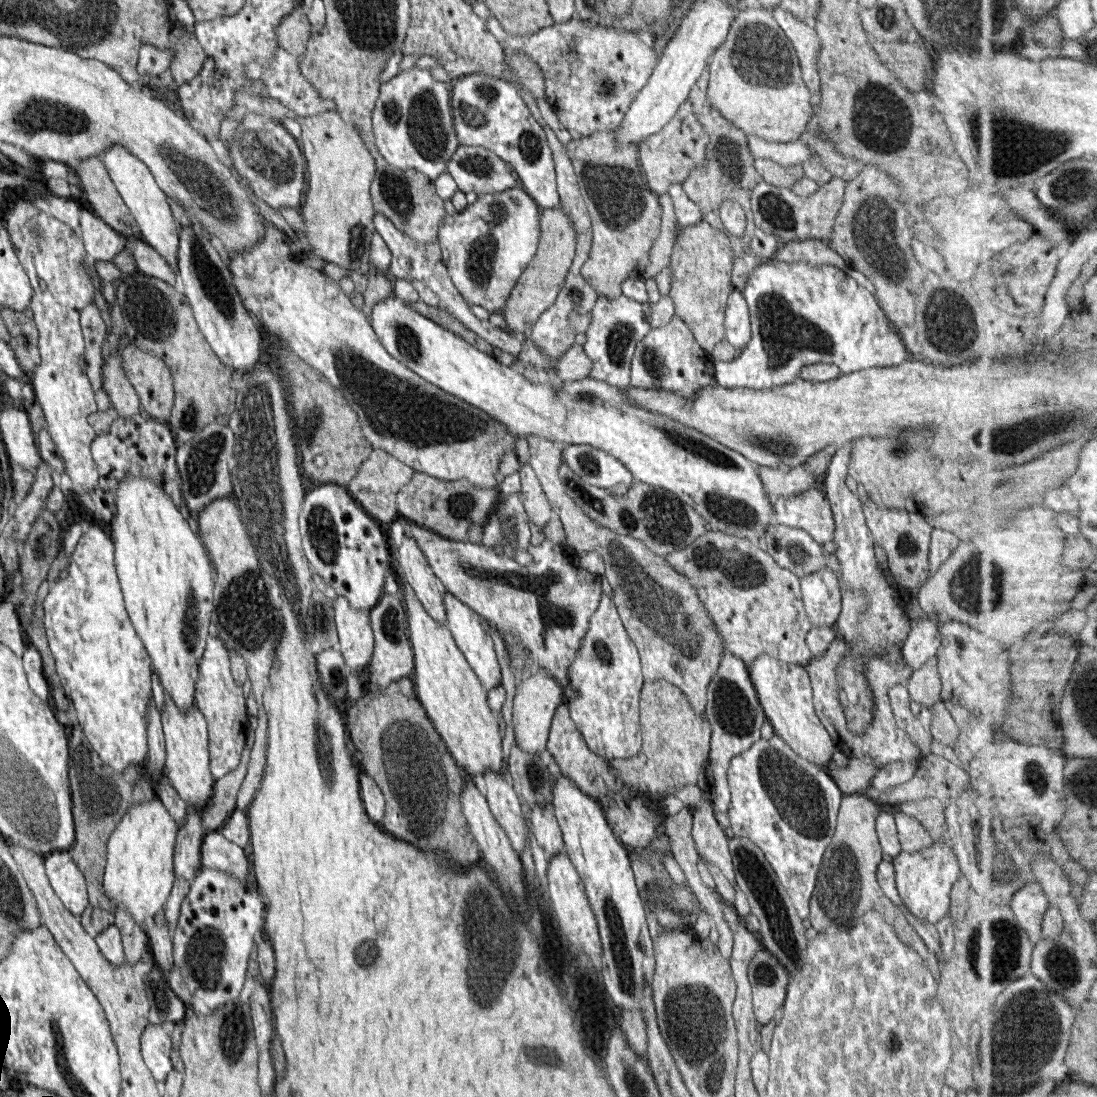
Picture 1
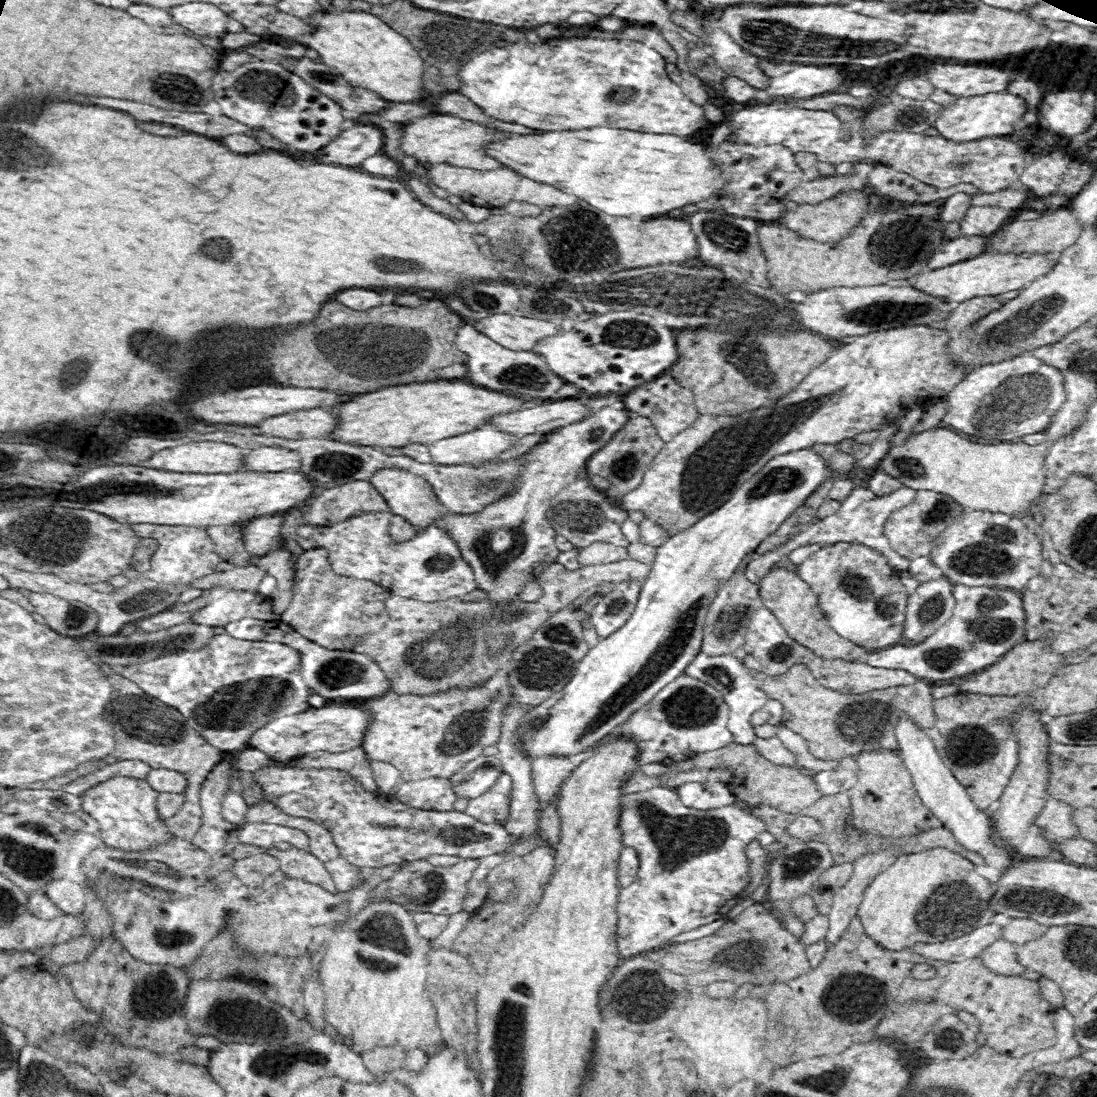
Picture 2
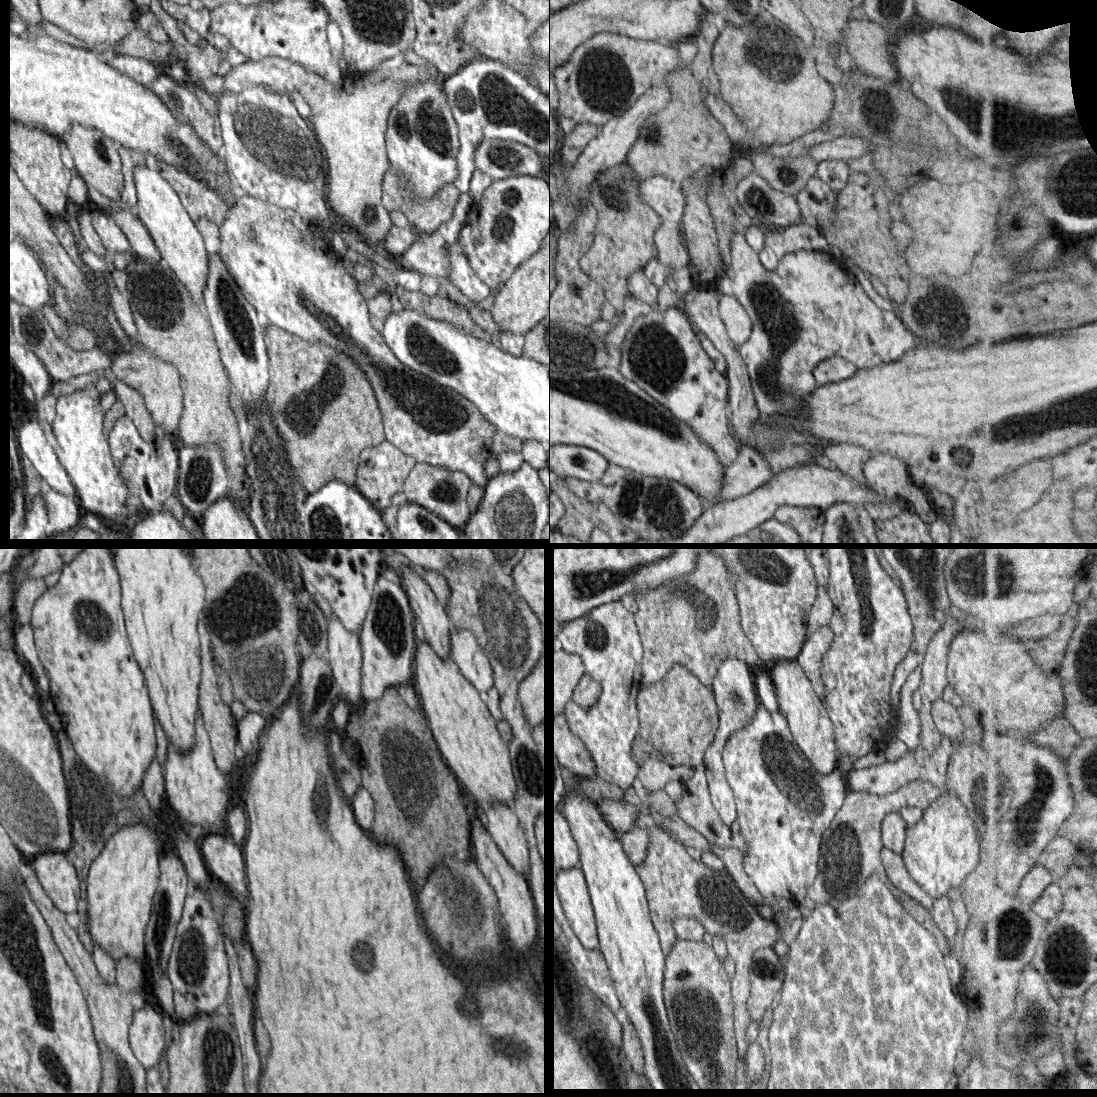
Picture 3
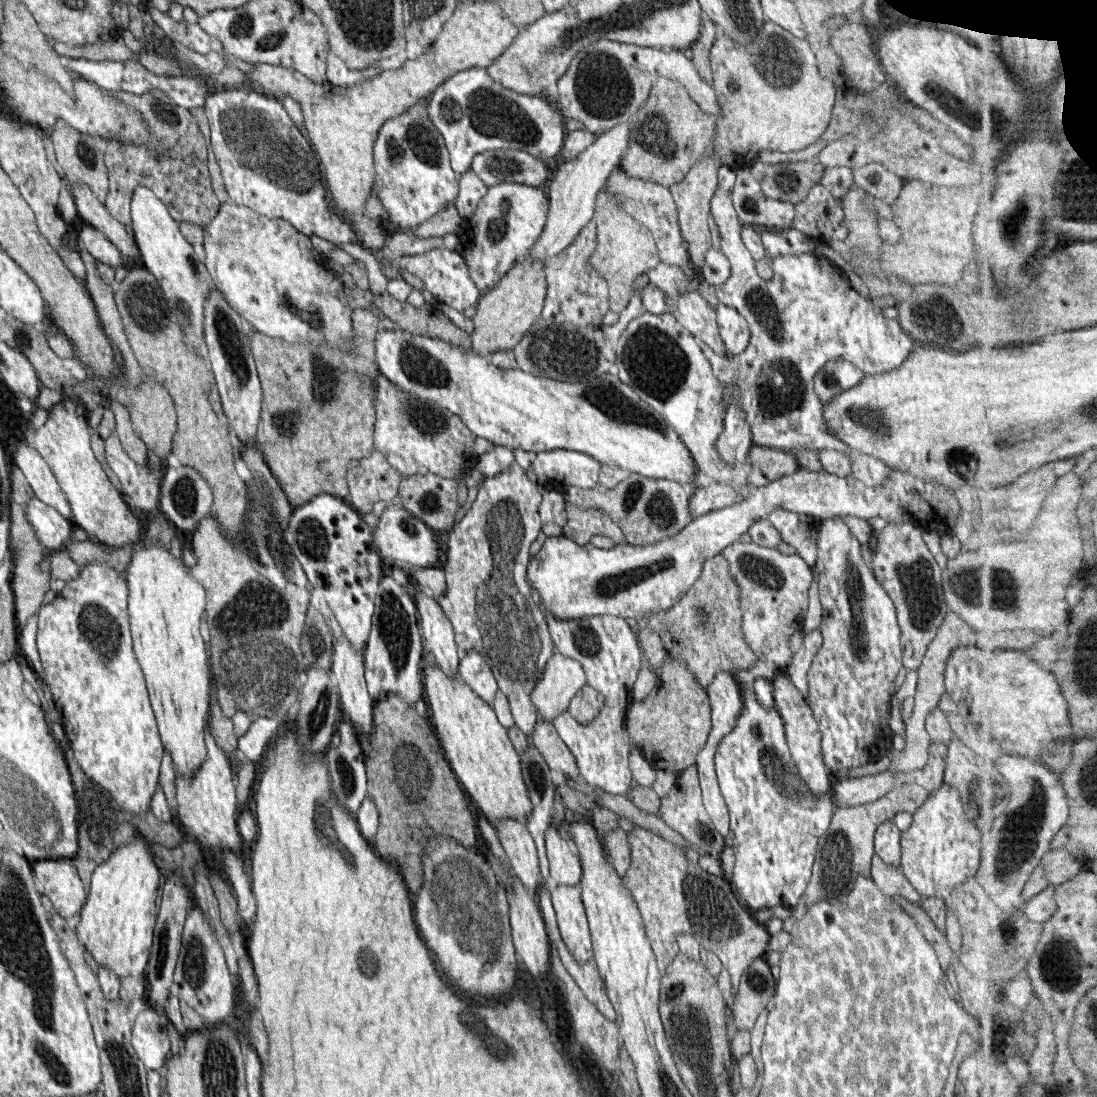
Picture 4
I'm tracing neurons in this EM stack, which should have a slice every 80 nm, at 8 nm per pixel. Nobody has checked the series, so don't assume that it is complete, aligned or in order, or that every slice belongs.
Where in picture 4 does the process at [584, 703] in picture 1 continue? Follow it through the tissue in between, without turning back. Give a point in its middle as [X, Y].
[607, 646]

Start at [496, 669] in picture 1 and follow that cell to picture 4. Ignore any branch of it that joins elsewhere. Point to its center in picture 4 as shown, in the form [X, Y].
[474, 670]

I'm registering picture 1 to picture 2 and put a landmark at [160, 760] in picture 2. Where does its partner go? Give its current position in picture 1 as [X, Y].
[871, 851]

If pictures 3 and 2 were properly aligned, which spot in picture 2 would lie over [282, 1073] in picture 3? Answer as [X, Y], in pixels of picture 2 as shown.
[129, 135]

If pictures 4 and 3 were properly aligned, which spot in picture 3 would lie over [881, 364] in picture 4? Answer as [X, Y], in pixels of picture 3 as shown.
[882, 358]

